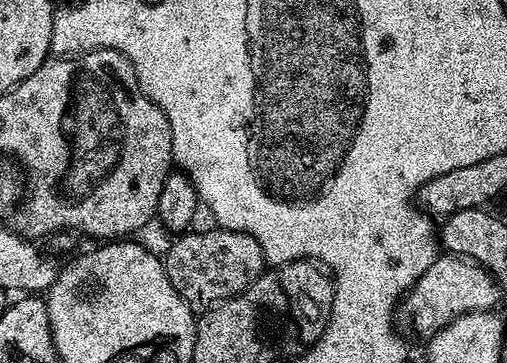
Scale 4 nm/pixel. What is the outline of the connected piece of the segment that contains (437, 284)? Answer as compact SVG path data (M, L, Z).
M441 253L436 256L434 265L418 277L418 281L405 294L399 308L398 319L401 324L412 327L416 335L431 337L443 327L455 321L456 316L464 314L480 295L480 286L489 282L490 276L479 263L462 259L459 255Z

